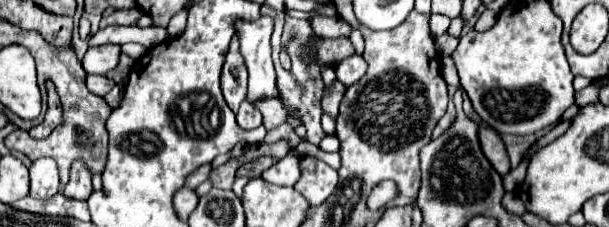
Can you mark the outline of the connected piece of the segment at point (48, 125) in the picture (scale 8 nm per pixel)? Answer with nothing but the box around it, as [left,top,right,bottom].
[29,80,63,138]

